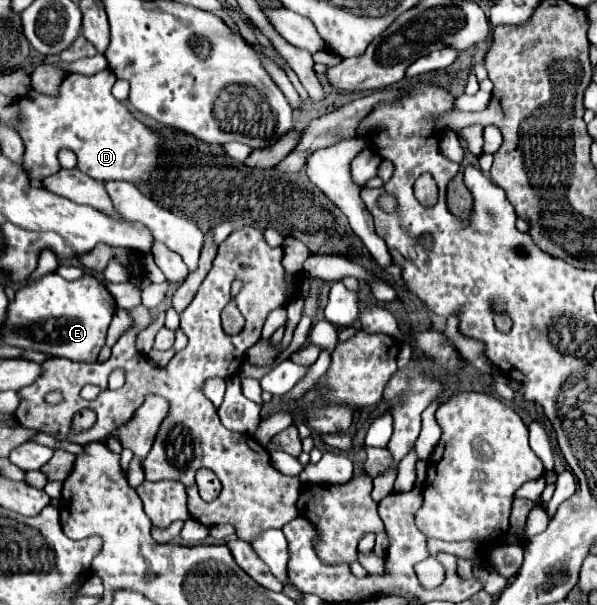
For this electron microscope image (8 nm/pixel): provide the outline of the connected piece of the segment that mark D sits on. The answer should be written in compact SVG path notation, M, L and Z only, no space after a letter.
M107 68L91 77L67 77L61 85L59 97L29 91L21 99L21 125L17 127L17 133L25 143L23 165L33 179L45 179L57 173L57 151L67 147L77 155L79 171L97 181L125 179L135 185L149 183L151 171L159 167L163 141L113 97L111 90L115 81L113 71Z

